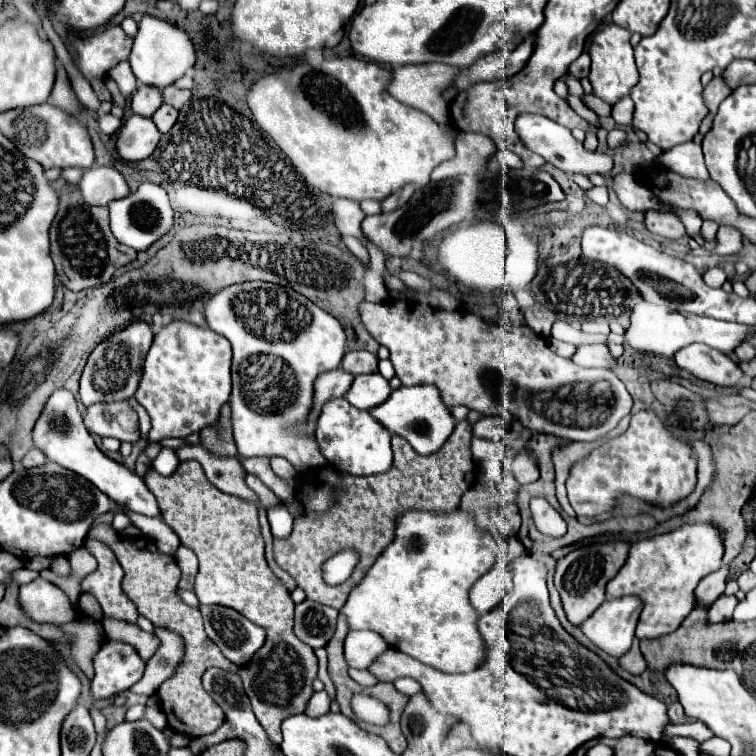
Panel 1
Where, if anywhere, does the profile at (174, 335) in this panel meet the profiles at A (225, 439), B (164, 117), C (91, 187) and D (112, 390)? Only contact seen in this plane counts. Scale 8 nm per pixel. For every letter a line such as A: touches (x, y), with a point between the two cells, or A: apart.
A: touches (218, 420)
B: apart
C: apart
D: touches (142, 365)

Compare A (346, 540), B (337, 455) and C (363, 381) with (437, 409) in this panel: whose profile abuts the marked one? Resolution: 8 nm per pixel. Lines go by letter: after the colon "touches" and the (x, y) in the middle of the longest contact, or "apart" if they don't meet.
A: touches (416, 450)
B: touches (379, 422)
C: touches (382, 402)

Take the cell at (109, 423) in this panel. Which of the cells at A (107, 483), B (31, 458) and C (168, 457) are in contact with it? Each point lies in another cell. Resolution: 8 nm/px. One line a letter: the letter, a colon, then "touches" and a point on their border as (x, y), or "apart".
A: touches (85, 425)
B: apart
C: apart

